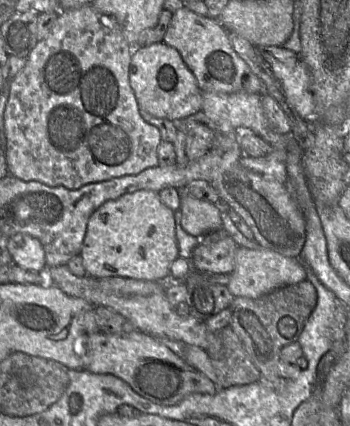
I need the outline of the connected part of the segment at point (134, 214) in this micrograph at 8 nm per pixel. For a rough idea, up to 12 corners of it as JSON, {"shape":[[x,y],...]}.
{"shape":[[151,190],[102,204],[87,275],[154,282],[179,256],[174,212]]}

